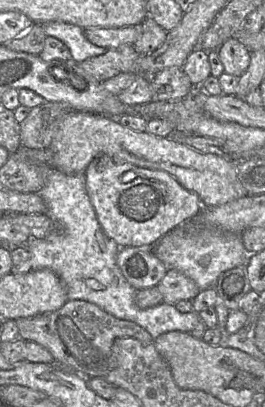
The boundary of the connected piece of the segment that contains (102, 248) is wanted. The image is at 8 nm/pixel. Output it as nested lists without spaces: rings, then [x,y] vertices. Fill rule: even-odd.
[[[20,146],[16,151],[23,159],[37,165],[42,171],[44,186],[37,193],[46,204],[46,215],[55,223],[55,231],[45,239],[30,239],[25,245],[31,254],[32,270],[49,269],[53,271],[66,288],[68,300],[83,300],[99,306],[107,313],[122,320],[128,320],[144,328],[155,340],[160,335],[180,331],[190,333],[198,324],[199,313],[181,313],[175,305],[160,303],[154,307],[140,309],[134,302],[138,290],[129,284],[117,265],[119,245],[109,238],[100,226],[86,188],[85,173],[66,175],[54,167],[54,156],[50,148],[30,149]]]

